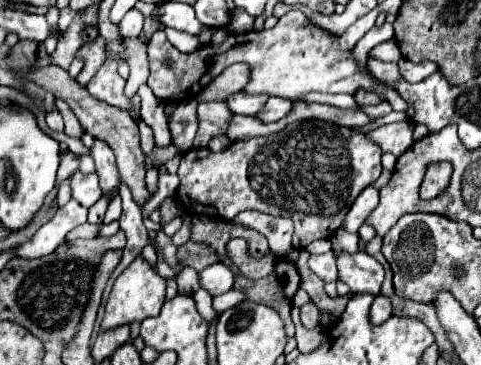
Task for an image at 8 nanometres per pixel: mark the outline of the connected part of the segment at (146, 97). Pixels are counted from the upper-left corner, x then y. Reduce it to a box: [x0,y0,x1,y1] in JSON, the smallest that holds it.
[139,86,171,148]

